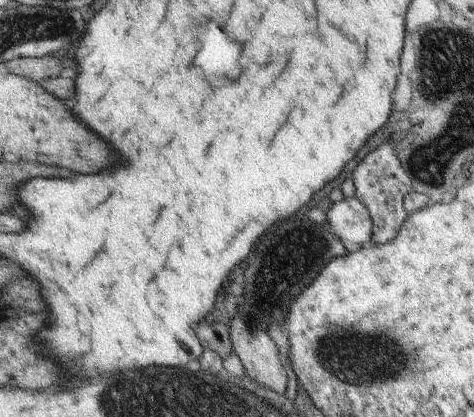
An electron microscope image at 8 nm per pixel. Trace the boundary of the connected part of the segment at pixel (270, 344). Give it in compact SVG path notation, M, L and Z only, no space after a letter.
M287 220L257 242L257 250L253 250L245 272L245 294L241 300L235 300L237 312L232 316L229 328L232 350L239 356L244 371L257 384L279 394L285 393L287 372L267 328L273 320L283 324L292 300L316 280L325 266L346 253L340 239L327 228L326 220L321 224L309 220Z

